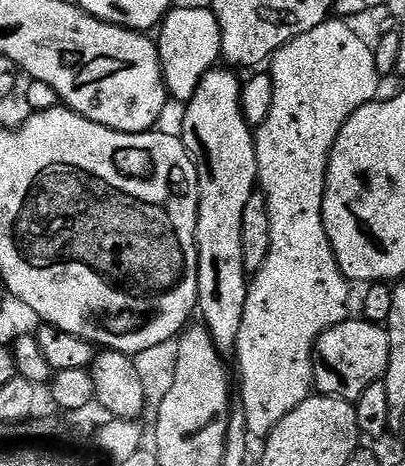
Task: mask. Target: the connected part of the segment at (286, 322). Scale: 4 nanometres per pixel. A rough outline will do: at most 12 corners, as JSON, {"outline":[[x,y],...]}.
{"outline":[[342,18],[269,60],[257,127],[271,244],[233,355],[248,436],[313,394],[348,318],[327,159],[380,94]]}

